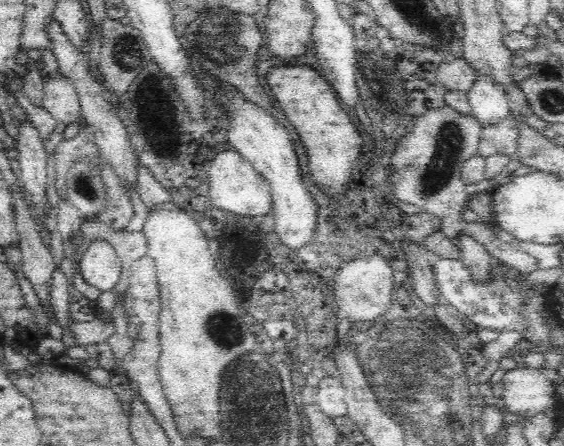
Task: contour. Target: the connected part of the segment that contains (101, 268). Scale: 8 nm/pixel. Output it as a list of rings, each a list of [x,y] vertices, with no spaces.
[[[95,240],[79,264],[81,278],[101,293],[114,291],[122,272],[122,261],[115,248],[104,240]]]

